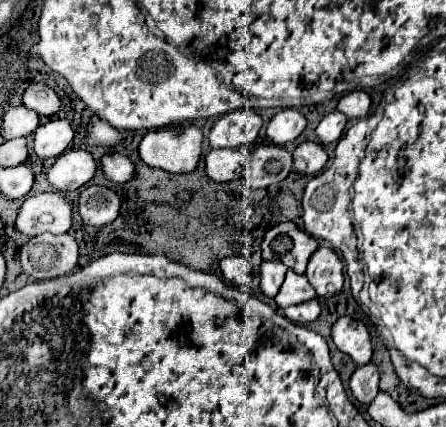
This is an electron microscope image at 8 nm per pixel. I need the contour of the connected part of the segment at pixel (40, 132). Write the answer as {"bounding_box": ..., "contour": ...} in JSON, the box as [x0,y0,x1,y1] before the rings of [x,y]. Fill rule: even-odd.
{"bounding_box":[34,119,74,159],"contour":[[[52,119],[34,133],[34,153],[42,159],[58,157],[74,139],[74,129],[66,119]]]}

